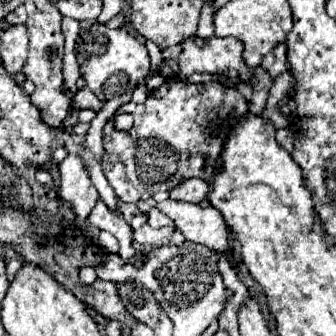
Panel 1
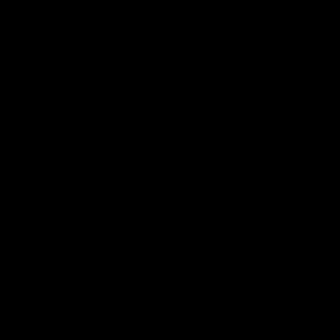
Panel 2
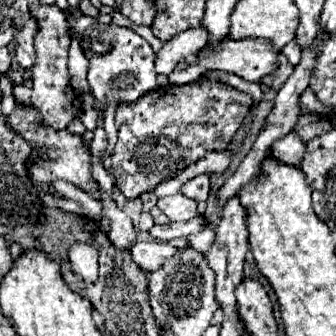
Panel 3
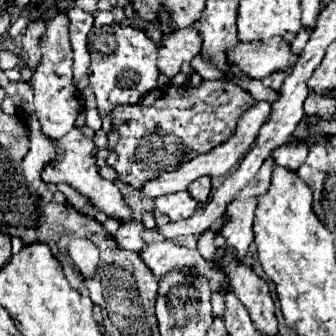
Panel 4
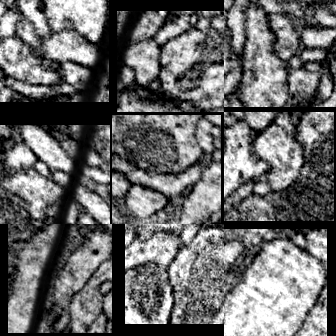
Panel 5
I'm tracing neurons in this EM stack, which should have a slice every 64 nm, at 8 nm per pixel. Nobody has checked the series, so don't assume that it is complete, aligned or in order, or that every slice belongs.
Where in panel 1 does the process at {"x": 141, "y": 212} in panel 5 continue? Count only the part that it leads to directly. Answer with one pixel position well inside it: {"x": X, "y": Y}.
{"x": 204, "y": 226}

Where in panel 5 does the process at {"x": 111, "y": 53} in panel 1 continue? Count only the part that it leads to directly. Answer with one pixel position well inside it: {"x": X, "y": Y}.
{"x": 196, "y": 68}

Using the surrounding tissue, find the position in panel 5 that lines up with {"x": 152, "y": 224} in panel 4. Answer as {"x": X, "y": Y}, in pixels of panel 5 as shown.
{"x": 167, "y": 223}

